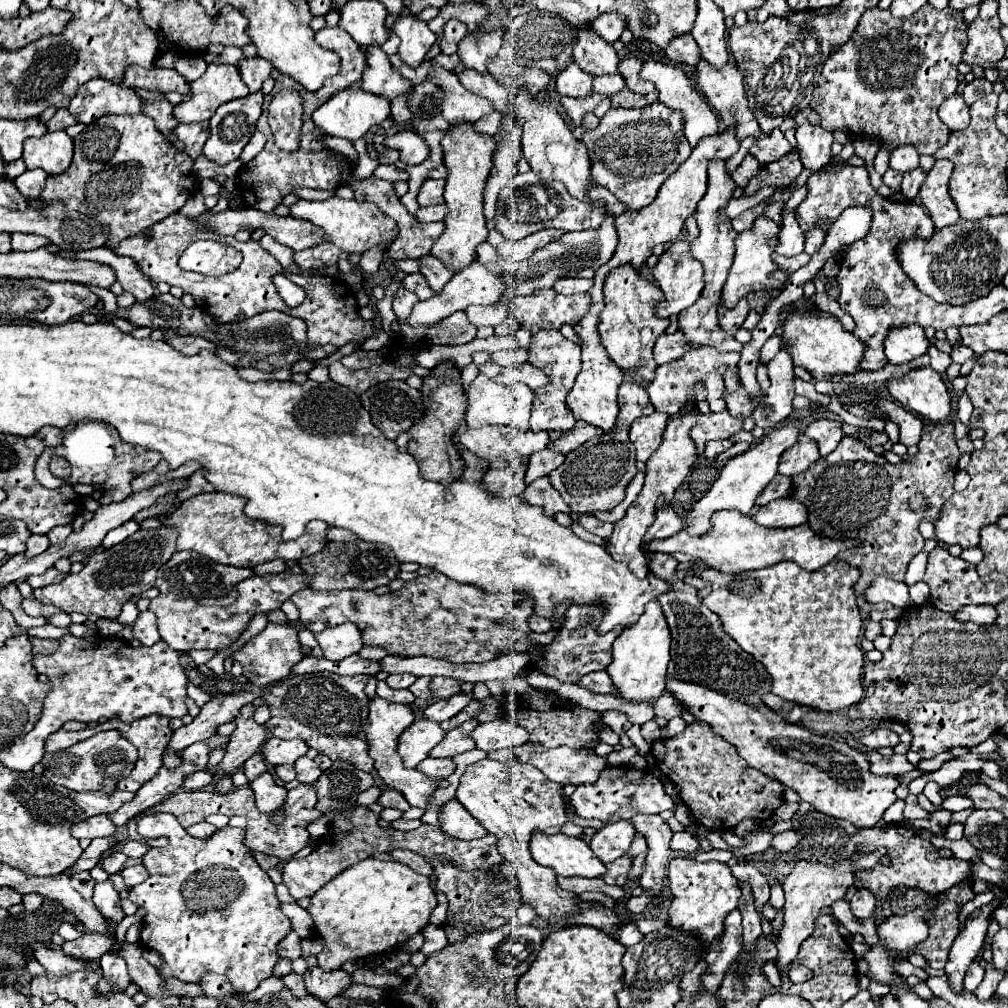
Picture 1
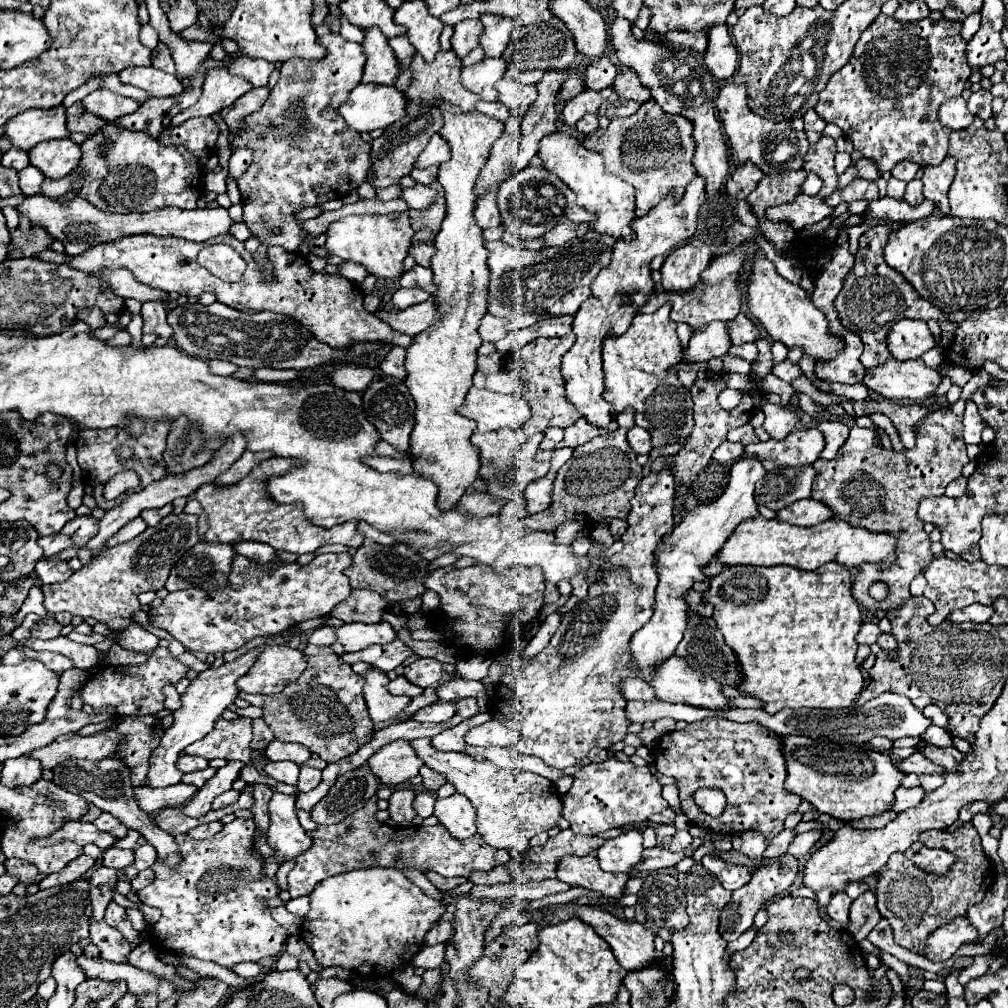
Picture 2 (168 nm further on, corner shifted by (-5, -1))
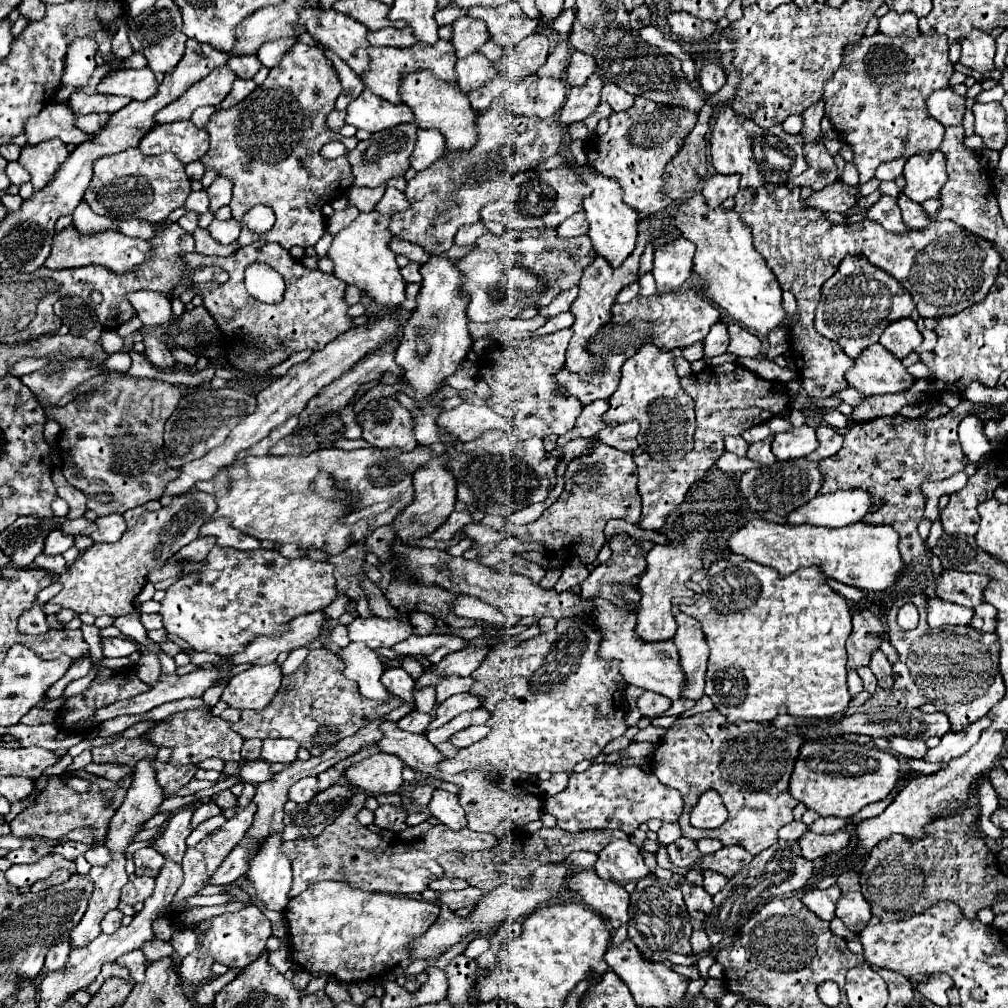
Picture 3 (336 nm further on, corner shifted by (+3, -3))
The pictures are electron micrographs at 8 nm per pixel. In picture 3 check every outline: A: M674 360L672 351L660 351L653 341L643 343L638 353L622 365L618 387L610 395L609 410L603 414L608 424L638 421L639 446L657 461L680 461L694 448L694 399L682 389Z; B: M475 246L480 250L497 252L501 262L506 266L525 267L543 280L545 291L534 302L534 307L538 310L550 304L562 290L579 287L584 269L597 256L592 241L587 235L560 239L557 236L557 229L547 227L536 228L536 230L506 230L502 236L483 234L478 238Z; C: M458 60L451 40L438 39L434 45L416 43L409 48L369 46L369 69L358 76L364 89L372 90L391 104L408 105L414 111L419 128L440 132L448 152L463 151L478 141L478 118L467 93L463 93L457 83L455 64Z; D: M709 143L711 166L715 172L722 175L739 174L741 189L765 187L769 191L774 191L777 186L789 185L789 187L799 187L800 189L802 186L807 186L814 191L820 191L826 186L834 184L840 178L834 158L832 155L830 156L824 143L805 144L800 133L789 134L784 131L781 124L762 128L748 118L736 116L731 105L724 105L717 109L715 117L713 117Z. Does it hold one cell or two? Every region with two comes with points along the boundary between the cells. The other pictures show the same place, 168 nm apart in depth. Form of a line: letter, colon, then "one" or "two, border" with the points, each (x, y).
A: one
B: one
C: two, border (456, 83), (439, 79), (427, 68), (413, 72), (404, 72), (398, 85), (401, 102)
D: two, border (805, 144), (802, 150), (806, 167), (794, 176), (788, 182), (789, 184)

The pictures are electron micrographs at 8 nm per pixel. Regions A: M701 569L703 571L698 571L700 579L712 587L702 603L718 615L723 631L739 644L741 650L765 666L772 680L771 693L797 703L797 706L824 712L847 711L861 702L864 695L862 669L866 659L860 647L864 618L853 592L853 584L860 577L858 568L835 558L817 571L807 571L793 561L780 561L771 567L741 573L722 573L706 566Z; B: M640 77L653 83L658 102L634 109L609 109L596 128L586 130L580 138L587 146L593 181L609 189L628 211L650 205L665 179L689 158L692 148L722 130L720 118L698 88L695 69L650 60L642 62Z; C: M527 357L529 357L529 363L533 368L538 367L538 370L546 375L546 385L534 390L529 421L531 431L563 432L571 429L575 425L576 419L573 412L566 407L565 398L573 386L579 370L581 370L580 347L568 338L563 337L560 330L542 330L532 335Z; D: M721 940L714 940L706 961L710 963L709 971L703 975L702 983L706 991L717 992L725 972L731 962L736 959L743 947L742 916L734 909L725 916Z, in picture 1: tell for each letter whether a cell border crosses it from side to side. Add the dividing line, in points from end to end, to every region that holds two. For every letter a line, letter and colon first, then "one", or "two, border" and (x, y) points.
A: one
B: two, border (658, 102), (665, 104), (670, 109), (676, 110), (681, 115), (685, 140), (692, 147)
C: one
D: one

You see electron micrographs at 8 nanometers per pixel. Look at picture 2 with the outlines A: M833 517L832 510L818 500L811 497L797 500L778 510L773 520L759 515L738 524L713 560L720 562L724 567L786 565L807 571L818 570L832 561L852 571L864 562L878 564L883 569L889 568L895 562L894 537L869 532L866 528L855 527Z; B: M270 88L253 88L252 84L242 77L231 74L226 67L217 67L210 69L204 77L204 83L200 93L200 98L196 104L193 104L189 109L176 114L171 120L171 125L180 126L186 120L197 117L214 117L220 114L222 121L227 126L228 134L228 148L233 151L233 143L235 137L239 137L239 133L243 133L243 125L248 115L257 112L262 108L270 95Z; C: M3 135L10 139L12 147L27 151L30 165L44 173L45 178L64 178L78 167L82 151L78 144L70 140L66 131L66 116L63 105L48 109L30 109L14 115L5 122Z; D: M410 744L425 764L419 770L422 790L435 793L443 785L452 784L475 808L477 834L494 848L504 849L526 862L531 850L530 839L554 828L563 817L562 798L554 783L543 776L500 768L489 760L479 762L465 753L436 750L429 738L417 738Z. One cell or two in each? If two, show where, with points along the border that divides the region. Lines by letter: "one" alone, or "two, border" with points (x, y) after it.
A: two, border (774, 519), (802, 526), (816, 525), (826, 519), (832, 519)
B: two, border (253, 88), (240, 95), (232, 103), (226, 105), (219, 113)
C: two, border (68, 137), (45, 139), (36, 143), (27, 151)
D: two, border (424, 765), (441, 773), (447, 782)

